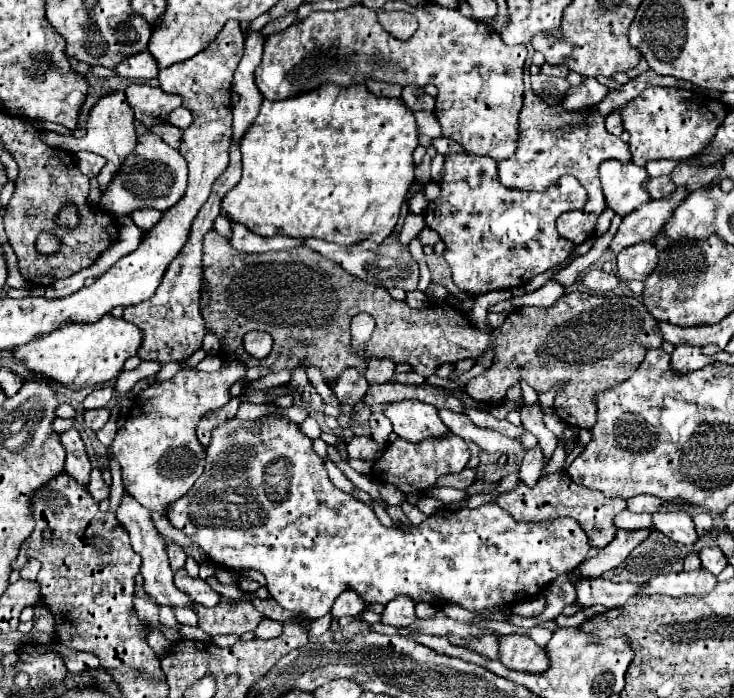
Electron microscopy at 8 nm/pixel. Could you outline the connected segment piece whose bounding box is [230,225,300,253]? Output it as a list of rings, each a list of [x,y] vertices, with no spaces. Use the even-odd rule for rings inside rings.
[[[234,225],[230,243],[236,251],[244,251],[244,253],[264,253],[264,251],[280,251],[280,249],[288,249],[292,245],[298,245],[300,241],[290,241],[290,239],[282,239],[282,237],[260,237],[252,231],[248,231],[248,227],[244,225]]]

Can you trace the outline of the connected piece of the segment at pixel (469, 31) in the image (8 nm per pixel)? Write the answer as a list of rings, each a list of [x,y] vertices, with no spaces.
[[[400,3],[400,7],[394,7],[394,9],[404,9],[408,13],[414,13],[416,19],[418,19],[418,29],[416,33],[406,39],[406,41],[400,41],[396,37],[392,37],[390,33],[386,33],[382,29],[382,25],[378,23],[376,19],[376,11],[374,9],[368,9],[364,5],[352,5],[348,9],[338,9],[338,11],[316,11],[312,13],[308,19],[304,19],[302,23],[294,23],[290,25],[286,31],[282,33],[276,33],[272,37],[266,39],[264,43],[264,57],[262,57],[262,63],[256,67],[256,85],[260,89],[260,93],[264,95],[264,99],[268,101],[280,101],[280,99],[288,99],[288,97],[296,97],[300,93],[308,93],[308,91],[314,91],[318,89],[320,85],[324,83],[336,83],[340,87],[352,87],[352,85],[364,85],[366,79],[374,79],[374,81],[382,81],[382,83],[396,83],[396,85],[426,85],[426,83],[432,83],[436,85],[438,89],[438,95],[436,95],[436,111],[438,113],[446,113],[446,115],[436,115],[436,119],[440,121],[440,127],[442,127],[442,135],[460,143],[462,149],[470,155],[488,155],[496,161],[504,161],[508,157],[512,157],[516,153],[516,147],[518,147],[518,113],[522,109],[522,93],[524,93],[524,83],[522,83],[522,67],[524,67],[524,61],[526,61],[526,47],[524,45],[514,45],[514,47],[508,47],[506,43],[502,43],[500,35],[486,23],[482,21],[474,21],[474,19],[468,19],[464,17],[458,9],[448,9],[448,7],[442,7],[442,5],[436,5],[436,3],[426,3],[424,7],[412,7],[412,5],[406,5],[406,3]]]

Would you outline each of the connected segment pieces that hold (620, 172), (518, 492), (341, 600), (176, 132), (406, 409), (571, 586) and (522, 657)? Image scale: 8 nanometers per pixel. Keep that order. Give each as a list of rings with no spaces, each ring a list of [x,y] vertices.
[[[610,159],[600,165],[600,181],[606,203],[620,217],[628,215],[638,205],[652,201],[648,189],[644,187],[648,179],[650,175],[646,169],[636,167],[634,163],[620,163]]]
[[[558,471],[558,473],[538,479],[534,489],[524,487],[524,483],[518,483],[516,489],[498,495],[496,503],[504,511],[508,511],[516,521],[526,521],[526,523],[556,519],[556,517],[572,517],[580,523],[580,527],[588,535],[590,547],[596,547],[596,549],[606,547],[614,539],[618,531],[614,525],[614,517],[626,509],[626,499],[608,499],[600,491],[592,491],[588,487],[572,483],[566,471]]]
[[[344,591],[334,601],[334,605],[330,609],[330,617],[332,617],[332,621],[338,621],[342,617],[356,617],[362,611],[364,611],[364,601],[360,601],[360,597],[354,591]]]
[[[158,123],[156,127],[150,127],[150,131],[154,135],[160,135],[170,147],[178,149],[180,147],[180,139],[182,139],[182,131],[170,123]]]
[[[416,399],[378,405],[376,409],[384,411],[392,421],[394,433],[410,443],[420,443],[424,439],[442,439],[450,433],[448,427],[444,427],[444,421],[438,417],[438,409]]]
[[[560,575],[560,579],[554,579],[544,591],[546,599],[546,609],[540,615],[532,618],[516,617],[510,615],[510,623],[522,628],[533,628],[534,625],[540,625],[546,621],[556,619],[566,605],[576,603],[576,583],[570,581],[568,575]]]
[[[504,635],[498,641],[498,653],[504,667],[526,673],[544,673],[550,663],[544,647],[526,635]]]

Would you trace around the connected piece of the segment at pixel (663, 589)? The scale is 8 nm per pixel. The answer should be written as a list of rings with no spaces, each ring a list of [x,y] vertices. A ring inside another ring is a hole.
[[[704,569],[698,571],[682,571],[682,573],[668,573],[668,575],[656,575],[648,583],[642,585],[642,589],[636,593],[636,597],[652,597],[652,595],[706,595],[716,587],[716,577],[710,575]]]

